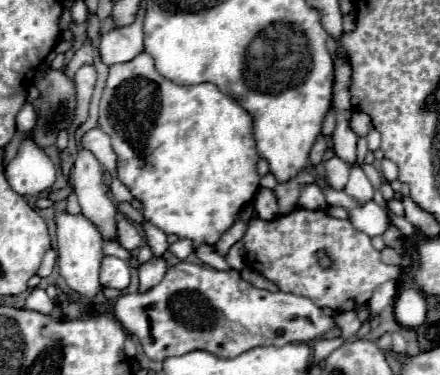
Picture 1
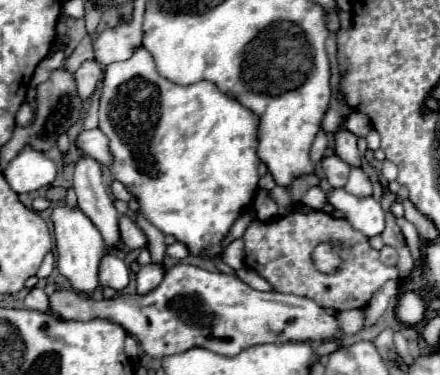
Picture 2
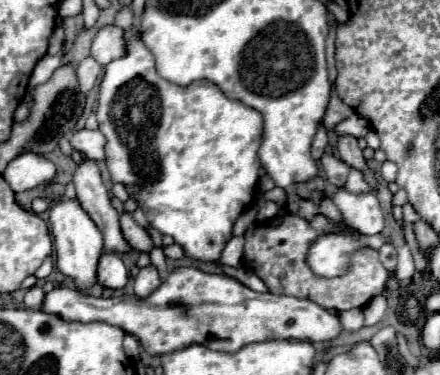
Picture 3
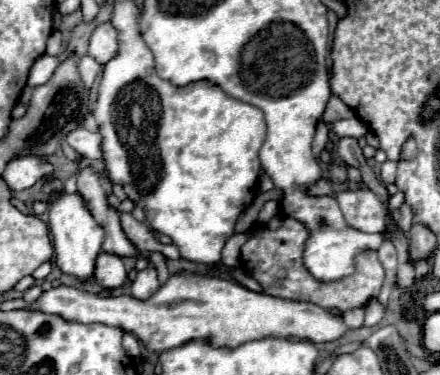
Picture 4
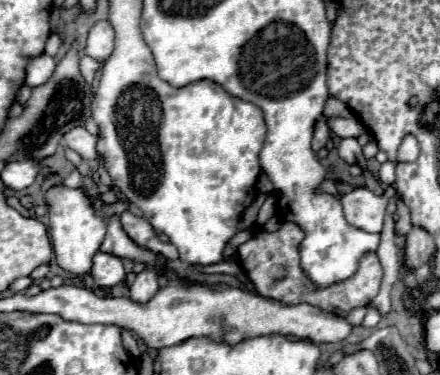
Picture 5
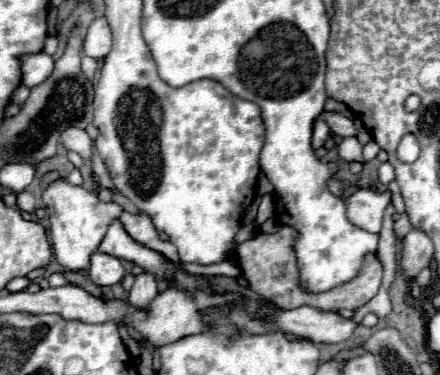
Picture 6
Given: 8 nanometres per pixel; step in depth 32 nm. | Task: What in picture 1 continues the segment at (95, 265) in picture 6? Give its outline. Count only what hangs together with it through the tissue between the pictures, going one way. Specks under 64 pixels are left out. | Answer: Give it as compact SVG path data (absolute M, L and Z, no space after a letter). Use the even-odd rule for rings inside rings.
M104 256L100 266L100 284L124 290L130 284L130 266L116 256Z

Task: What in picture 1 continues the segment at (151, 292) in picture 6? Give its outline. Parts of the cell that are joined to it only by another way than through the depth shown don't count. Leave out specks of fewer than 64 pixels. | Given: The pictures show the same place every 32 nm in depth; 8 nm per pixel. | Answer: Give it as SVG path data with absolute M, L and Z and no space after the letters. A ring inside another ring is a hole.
M152 258L150 262L142 264L138 270L138 278L140 278L140 292L146 292L148 288L154 288L166 272L166 260L164 258Z

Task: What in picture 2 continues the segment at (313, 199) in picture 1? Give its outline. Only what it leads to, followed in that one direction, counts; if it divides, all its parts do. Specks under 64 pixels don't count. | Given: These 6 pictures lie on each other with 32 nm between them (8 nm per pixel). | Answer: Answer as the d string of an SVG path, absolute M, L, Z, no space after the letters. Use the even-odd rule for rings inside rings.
M310 188L306 192L306 196L302 198L302 204L306 206L312 206L312 208L322 208L326 202L326 194L320 190L320 188Z

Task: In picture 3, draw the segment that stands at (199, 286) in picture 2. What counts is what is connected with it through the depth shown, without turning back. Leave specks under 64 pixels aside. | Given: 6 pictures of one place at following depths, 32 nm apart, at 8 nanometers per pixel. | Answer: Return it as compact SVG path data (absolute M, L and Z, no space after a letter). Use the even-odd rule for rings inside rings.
M178 268L148 298L118 296L94 298L78 288L58 286L42 300L42 312L76 322L106 322L134 334L148 354L168 354L190 344L204 344L218 352L236 352L244 344L264 340L334 340L344 328L340 318L312 300L254 292L234 278L206 274L196 268Z

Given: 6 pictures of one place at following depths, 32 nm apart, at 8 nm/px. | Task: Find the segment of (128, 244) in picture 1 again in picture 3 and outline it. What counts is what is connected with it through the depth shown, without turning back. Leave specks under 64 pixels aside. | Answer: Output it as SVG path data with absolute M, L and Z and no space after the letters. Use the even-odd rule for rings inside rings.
M120 214L120 228L124 232L124 238L128 240L128 244L138 250L138 252L150 252L154 248L154 242L148 234L148 230L144 226L140 226L132 214Z

